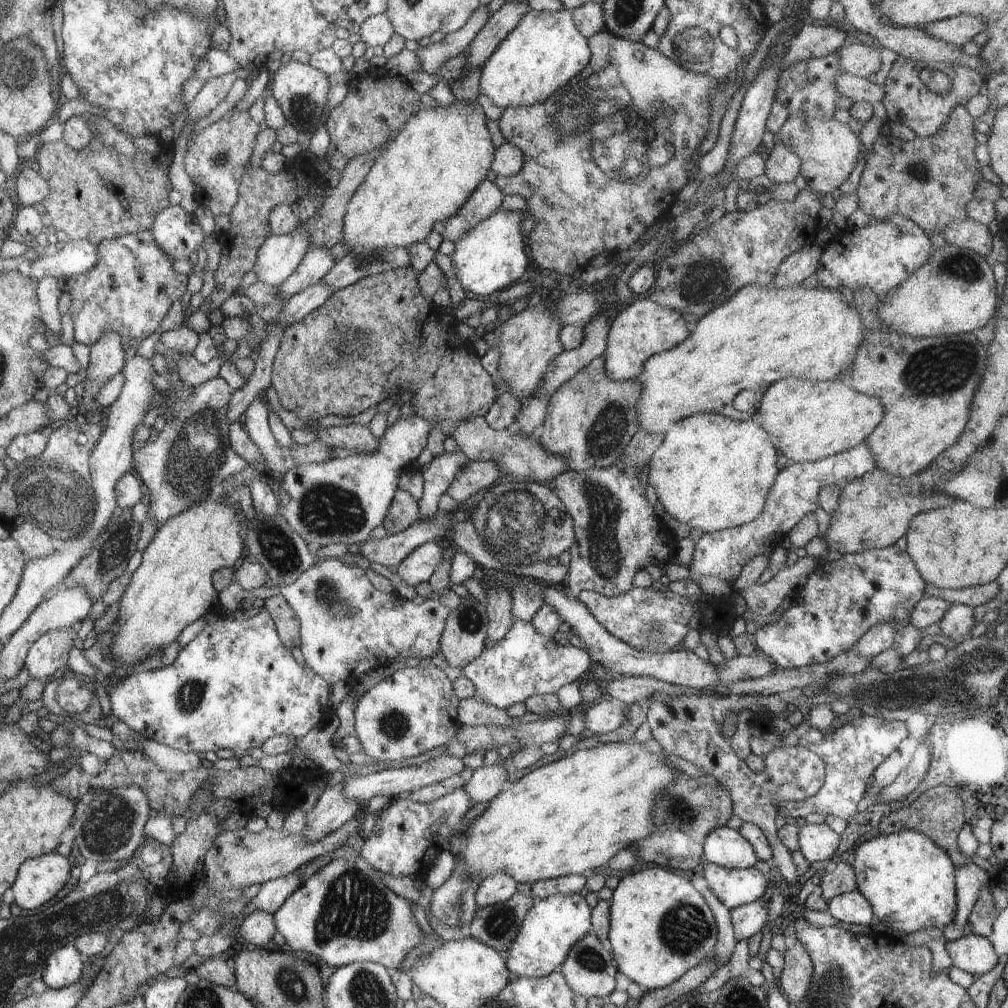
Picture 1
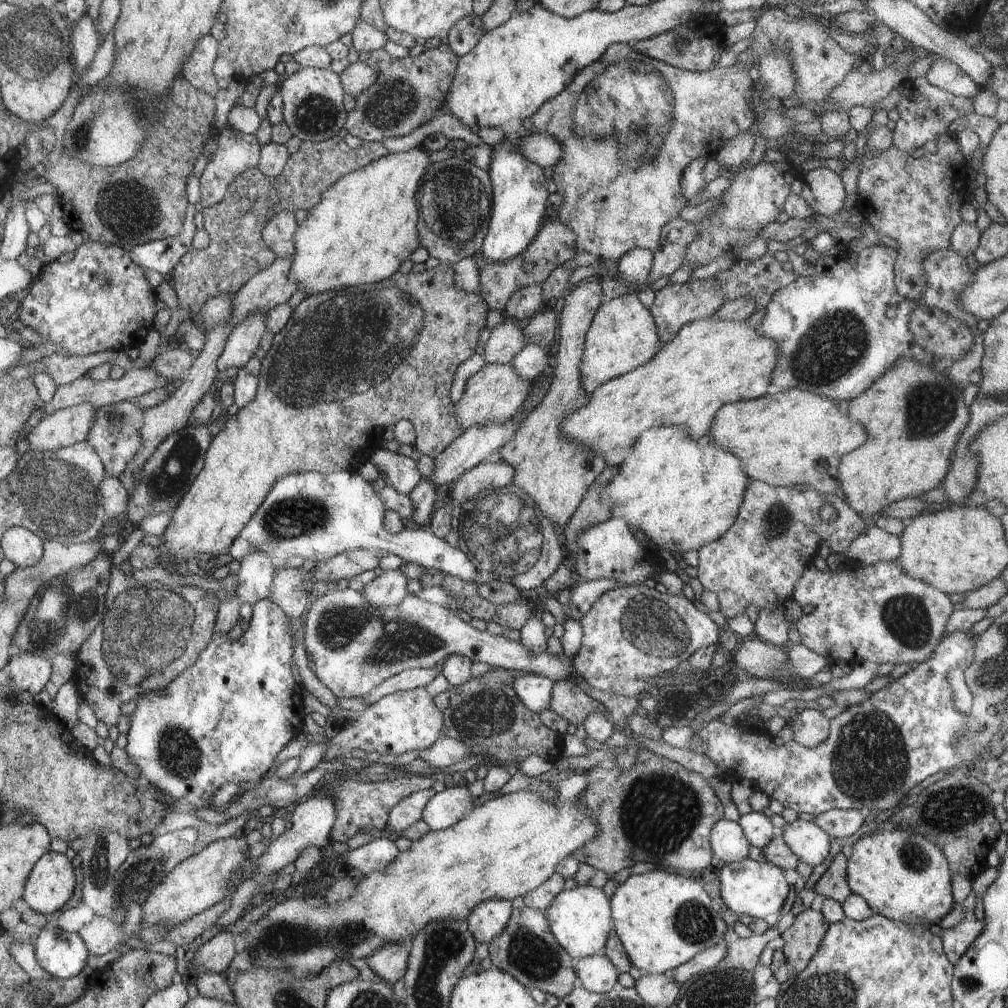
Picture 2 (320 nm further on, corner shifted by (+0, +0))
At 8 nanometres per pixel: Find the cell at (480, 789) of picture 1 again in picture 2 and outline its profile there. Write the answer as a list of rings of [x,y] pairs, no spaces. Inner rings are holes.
[[[468,785],[446,788],[444,792],[436,794],[429,804],[426,804],[422,820],[430,826],[431,831],[450,828],[472,813],[473,798]]]

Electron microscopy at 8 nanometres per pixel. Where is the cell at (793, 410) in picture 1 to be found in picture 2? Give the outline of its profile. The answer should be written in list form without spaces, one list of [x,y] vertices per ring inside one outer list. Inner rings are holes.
[[[789,389],[753,400],[742,400],[738,404],[726,404],[717,413],[714,426],[710,428],[710,434],[706,437],[714,440],[716,446],[738,456],[744,464],[744,472],[751,480],[758,480],[774,487],[806,484],[821,494],[834,495],[840,488],[838,468],[842,456],[865,444],[868,432],[864,424],[854,422],[840,412],[838,404],[832,398],[799,389]]]

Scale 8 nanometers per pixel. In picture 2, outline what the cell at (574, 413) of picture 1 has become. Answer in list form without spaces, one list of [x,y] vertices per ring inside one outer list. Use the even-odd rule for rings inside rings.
[[[592,280],[592,282],[580,284],[578,288],[574,288],[562,302],[563,308],[558,316],[558,347],[553,352],[551,361],[554,380],[548,386],[541,402],[522,420],[522,424],[520,424],[518,432],[514,434],[514,438],[499,449],[500,456],[502,456],[501,460],[508,462],[510,466],[514,466],[516,470],[511,485],[526,492],[530,499],[535,502],[536,508],[554,524],[554,527],[564,526],[573,519],[577,509],[581,506],[582,500],[588,494],[589,488],[600,478],[605,468],[609,466],[604,456],[598,456],[594,450],[590,450],[590,448],[582,446],[580,442],[568,438],[560,430],[562,422],[568,416],[573,415],[574,412],[577,412],[590,402],[589,396],[586,395],[581,386],[581,364],[582,356],[585,354],[585,338],[588,330],[590,330],[594,316],[604,303],[604,289],[600,282]]]

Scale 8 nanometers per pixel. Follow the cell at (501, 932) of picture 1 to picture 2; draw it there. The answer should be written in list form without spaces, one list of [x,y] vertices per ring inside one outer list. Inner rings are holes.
[[[526,906],[514,908],[512,919],[505,928],[505,932],[496,936],[488,946],[493,967],[509,973],[530,990],[539,989],[546,995],[551,994],[562,999],[577,988],[574,960],[558,944],[549,927],[549,920],[546,920],[545,914],[537,909]]]

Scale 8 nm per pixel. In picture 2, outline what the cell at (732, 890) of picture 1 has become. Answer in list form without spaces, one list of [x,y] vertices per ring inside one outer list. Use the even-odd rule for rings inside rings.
[[[749,858],[738,860],[736,863],[726,863],[716,876],[720,880],[720,896],[728,909],[736,915],[748,915],[756,919],[772,924],[778,924],[781,920],[784,900],[790,892],[790,886],[784,877],[782,869],[768,862],[755,862]]]

